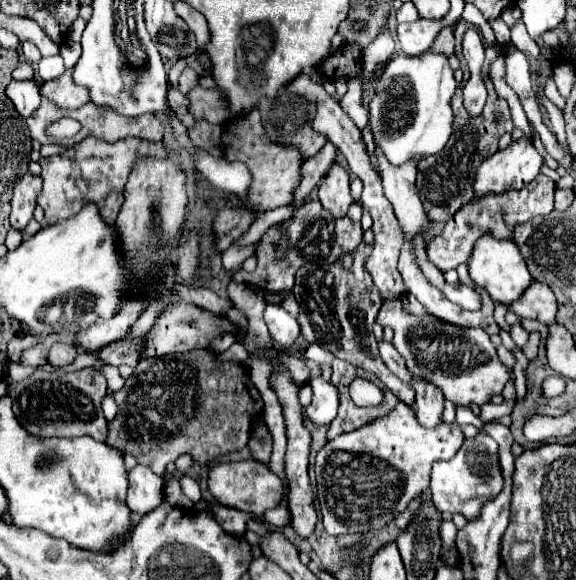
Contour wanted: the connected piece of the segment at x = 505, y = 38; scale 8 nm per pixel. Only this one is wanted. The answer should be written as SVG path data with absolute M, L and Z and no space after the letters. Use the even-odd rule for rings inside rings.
M501 17L497 18L497 20L491 20L489 23L498 43L507 43L510 41L510 29Z

